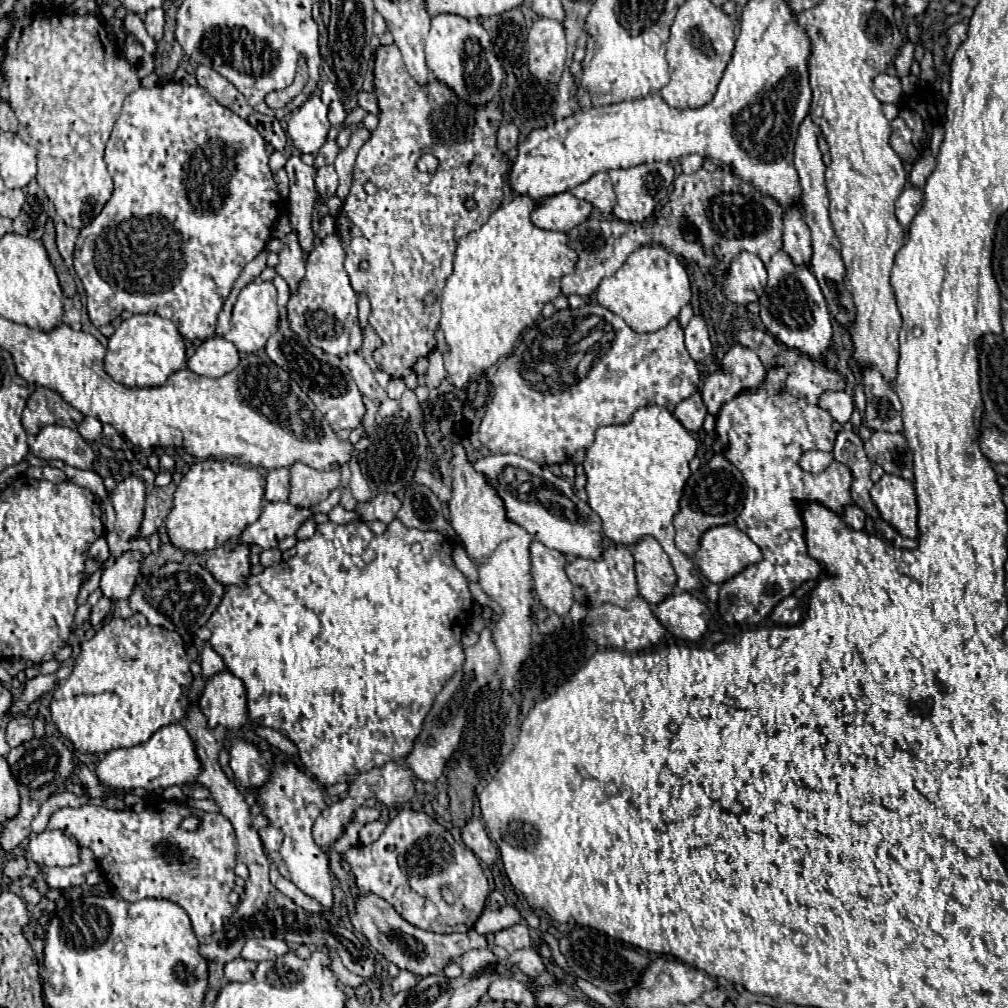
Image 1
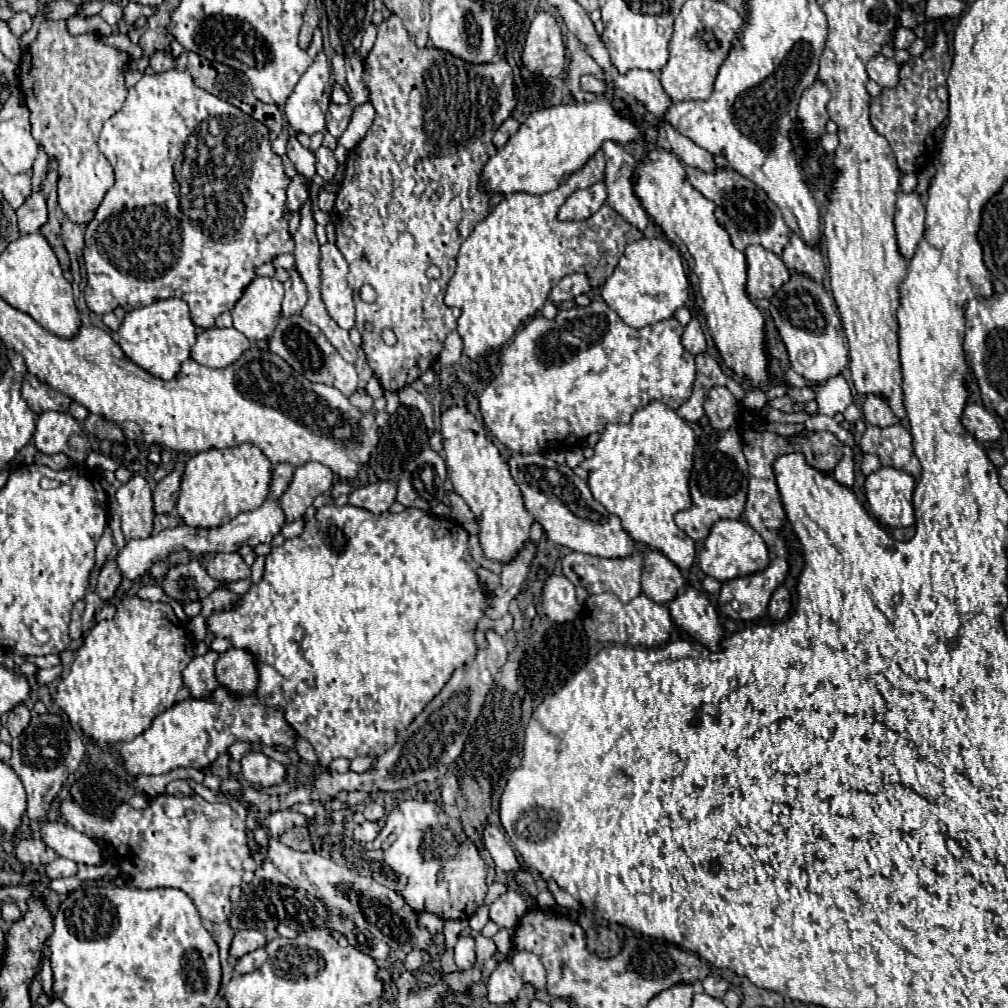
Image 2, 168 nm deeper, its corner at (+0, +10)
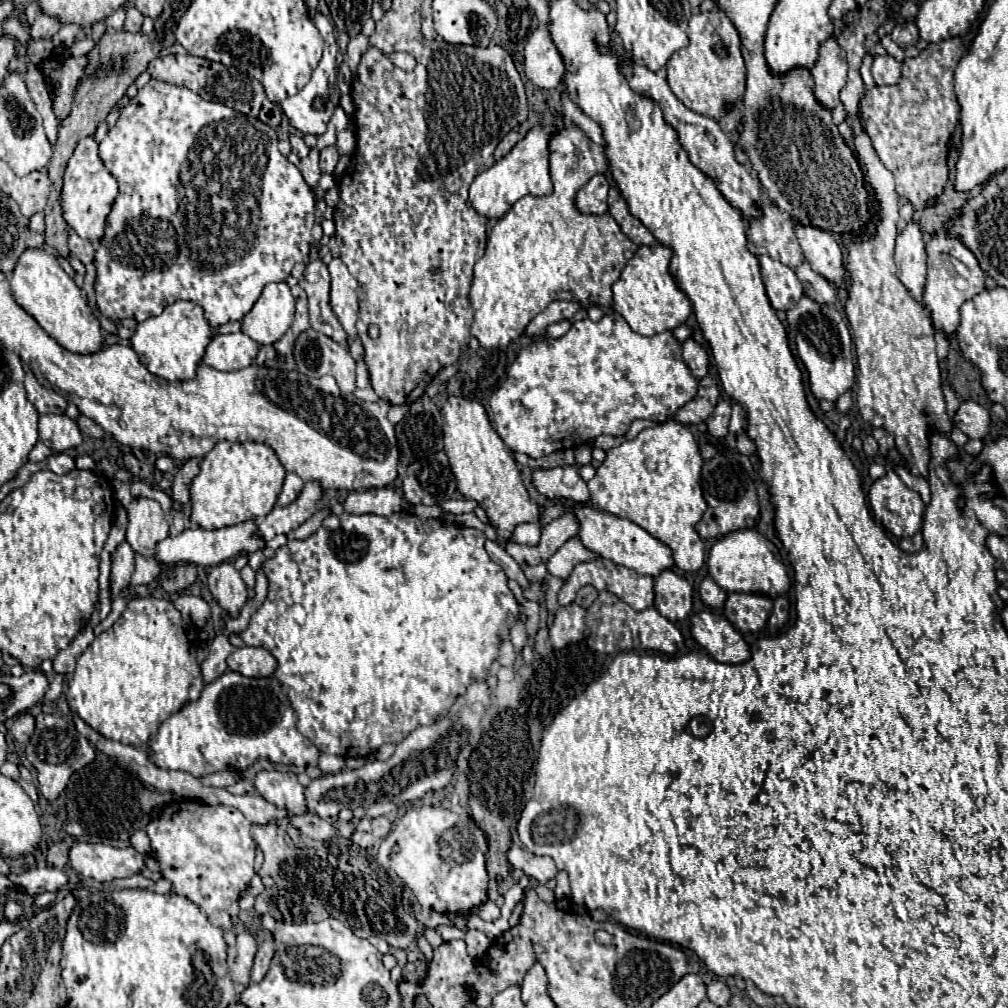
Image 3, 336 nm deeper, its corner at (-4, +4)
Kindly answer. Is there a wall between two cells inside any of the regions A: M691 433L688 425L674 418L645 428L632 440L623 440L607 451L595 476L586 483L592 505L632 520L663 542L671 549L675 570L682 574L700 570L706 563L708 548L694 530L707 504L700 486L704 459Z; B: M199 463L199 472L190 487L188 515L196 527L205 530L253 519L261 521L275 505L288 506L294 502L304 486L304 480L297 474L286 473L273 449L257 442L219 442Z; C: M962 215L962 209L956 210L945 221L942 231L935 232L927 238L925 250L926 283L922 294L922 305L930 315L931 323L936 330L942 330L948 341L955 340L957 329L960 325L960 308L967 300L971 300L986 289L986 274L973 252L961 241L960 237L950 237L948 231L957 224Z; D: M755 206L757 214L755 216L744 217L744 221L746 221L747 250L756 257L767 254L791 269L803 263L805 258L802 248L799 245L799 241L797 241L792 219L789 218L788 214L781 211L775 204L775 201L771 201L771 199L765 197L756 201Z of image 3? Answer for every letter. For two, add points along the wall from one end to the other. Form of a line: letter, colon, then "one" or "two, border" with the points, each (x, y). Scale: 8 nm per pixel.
A: one
B: two, border (286, 473), (276, 497), (276, 504)
C: one
D: one

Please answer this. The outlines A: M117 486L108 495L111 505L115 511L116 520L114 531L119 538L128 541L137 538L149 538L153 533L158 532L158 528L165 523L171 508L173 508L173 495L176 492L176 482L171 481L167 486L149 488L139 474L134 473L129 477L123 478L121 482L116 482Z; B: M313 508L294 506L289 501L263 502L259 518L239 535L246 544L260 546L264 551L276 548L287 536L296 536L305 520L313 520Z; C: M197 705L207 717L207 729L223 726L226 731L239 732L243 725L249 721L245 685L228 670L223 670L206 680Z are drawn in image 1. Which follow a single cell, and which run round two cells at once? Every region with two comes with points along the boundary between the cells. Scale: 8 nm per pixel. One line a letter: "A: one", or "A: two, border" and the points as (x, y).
A: two, border (147, 489), (142, 519), (136, 535)
B: one
C: one

